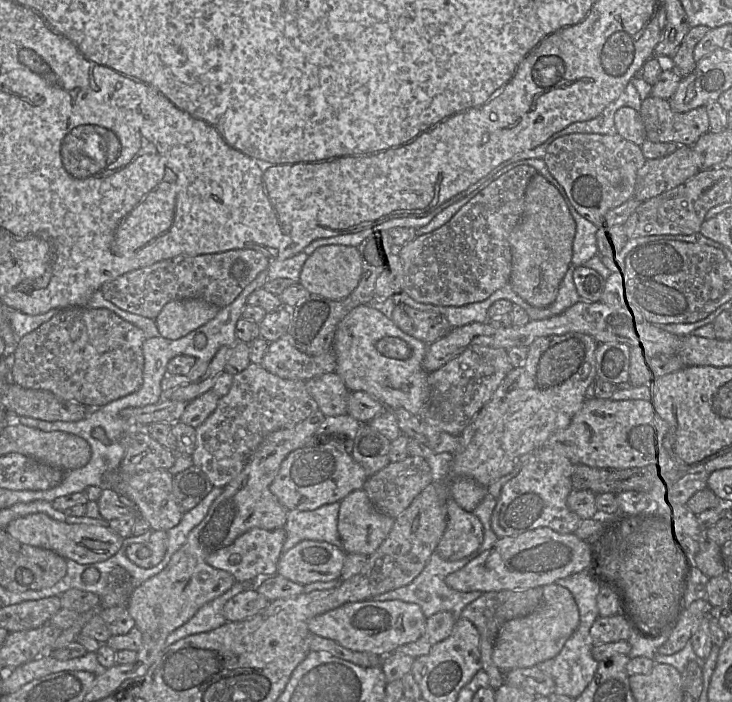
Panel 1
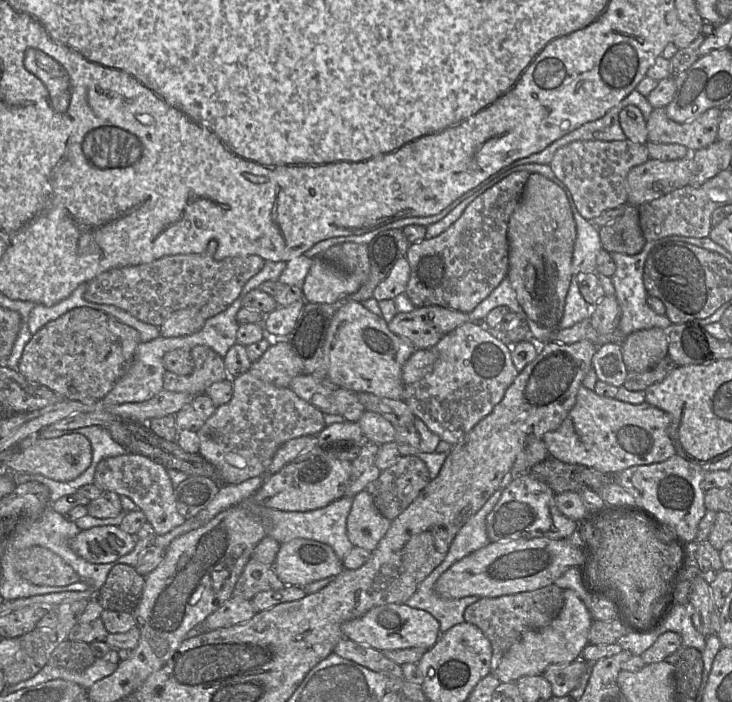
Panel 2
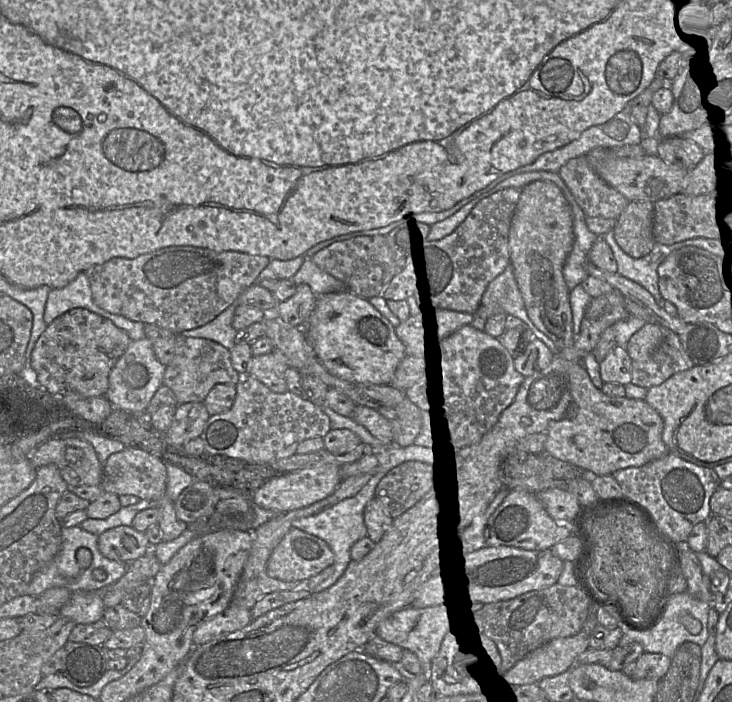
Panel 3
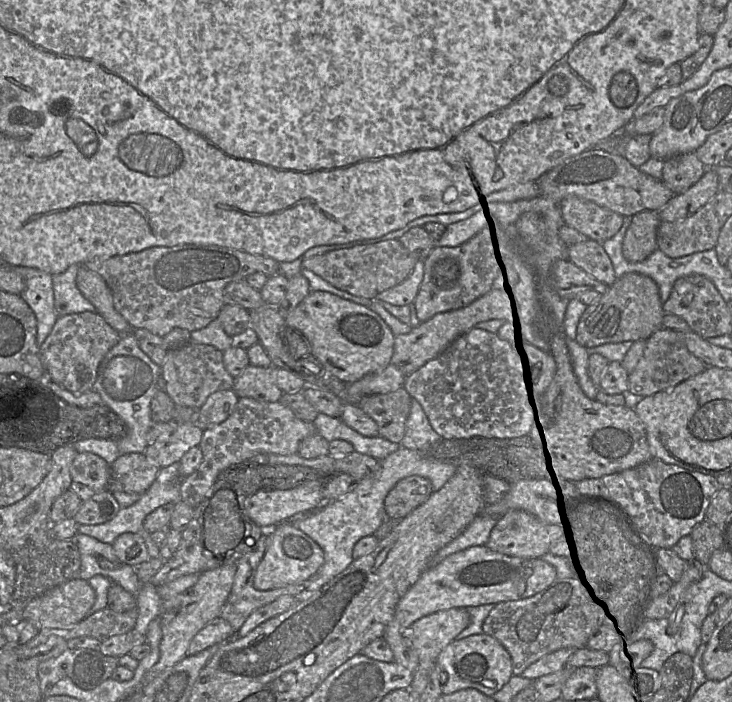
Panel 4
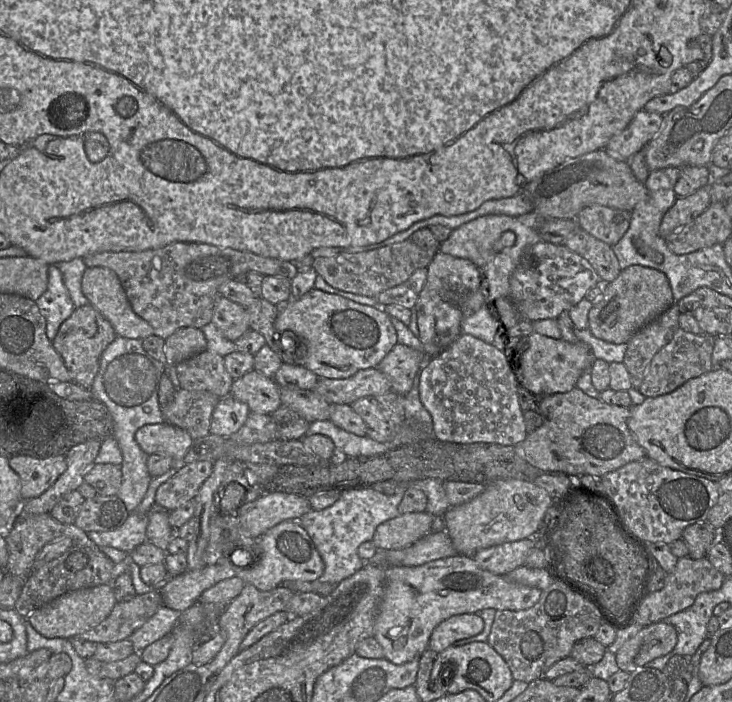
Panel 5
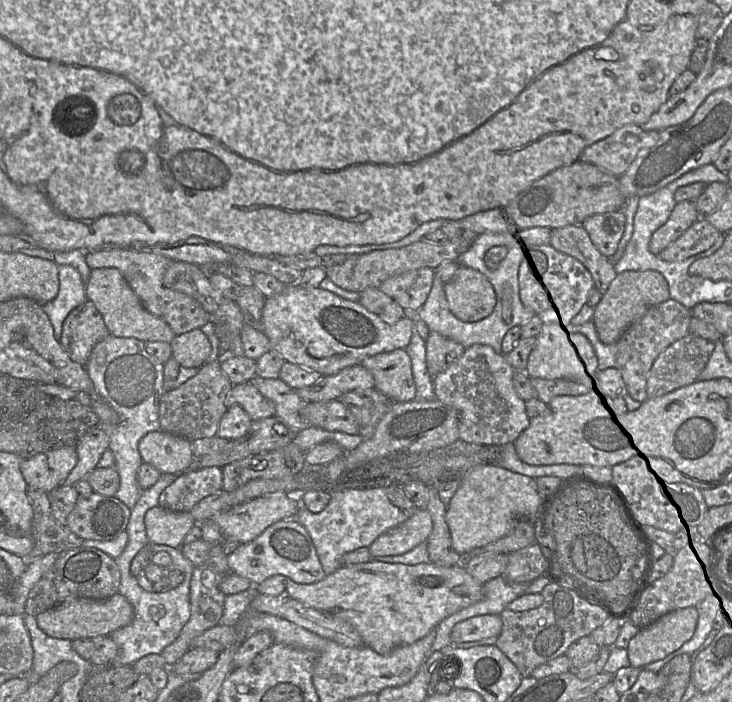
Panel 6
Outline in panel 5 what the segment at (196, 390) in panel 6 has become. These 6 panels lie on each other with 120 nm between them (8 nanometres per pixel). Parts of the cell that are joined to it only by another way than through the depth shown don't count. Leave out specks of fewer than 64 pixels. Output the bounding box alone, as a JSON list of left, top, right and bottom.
[162,388,220,439]

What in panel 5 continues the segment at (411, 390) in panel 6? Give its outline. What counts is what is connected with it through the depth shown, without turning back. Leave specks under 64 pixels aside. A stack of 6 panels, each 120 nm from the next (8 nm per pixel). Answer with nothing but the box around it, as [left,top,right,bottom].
[376,343,427,396]

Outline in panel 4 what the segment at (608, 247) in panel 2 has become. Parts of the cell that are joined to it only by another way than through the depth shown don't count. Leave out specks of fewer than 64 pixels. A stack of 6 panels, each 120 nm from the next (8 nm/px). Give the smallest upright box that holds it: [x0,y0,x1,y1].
[622,210,660,261]

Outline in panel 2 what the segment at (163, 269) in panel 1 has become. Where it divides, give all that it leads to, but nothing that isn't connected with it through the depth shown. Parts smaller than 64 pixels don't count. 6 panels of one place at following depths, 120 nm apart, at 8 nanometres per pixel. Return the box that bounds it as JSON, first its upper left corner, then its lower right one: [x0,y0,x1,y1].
[85,254,264,326]

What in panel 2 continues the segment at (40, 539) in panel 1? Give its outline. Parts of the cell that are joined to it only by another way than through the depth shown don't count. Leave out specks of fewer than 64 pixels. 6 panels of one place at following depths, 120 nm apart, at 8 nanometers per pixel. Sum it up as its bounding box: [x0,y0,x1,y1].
[70,525,136,563]

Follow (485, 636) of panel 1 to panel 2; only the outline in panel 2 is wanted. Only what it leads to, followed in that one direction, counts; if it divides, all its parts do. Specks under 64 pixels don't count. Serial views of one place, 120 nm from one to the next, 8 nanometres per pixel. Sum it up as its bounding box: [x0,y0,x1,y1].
[464,583,564,677]

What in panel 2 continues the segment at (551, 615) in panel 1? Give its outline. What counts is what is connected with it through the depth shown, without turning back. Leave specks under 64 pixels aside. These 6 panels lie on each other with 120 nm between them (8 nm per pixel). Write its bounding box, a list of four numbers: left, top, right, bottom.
[496,589,593,683]

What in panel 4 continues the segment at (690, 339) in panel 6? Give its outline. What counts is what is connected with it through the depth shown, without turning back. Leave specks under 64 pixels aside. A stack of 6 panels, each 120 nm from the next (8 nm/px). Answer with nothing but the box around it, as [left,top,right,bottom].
[629,326,706,397]

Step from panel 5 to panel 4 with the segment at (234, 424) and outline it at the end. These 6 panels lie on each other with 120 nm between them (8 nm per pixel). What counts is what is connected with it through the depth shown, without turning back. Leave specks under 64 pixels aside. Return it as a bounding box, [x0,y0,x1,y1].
[199,390,239,427]

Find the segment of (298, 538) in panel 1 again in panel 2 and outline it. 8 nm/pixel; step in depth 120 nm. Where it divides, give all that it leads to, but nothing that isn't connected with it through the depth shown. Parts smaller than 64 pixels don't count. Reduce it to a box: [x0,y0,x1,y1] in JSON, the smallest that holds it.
[238,496,354,562]

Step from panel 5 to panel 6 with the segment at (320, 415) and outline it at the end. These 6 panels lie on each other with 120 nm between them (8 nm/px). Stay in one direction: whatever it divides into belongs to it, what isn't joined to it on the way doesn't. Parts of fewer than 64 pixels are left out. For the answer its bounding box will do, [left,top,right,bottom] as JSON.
[251,375,311,433]

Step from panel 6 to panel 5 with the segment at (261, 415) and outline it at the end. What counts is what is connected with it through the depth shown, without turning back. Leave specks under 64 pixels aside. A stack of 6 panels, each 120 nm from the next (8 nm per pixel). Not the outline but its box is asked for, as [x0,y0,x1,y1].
[230,369,282,415]

